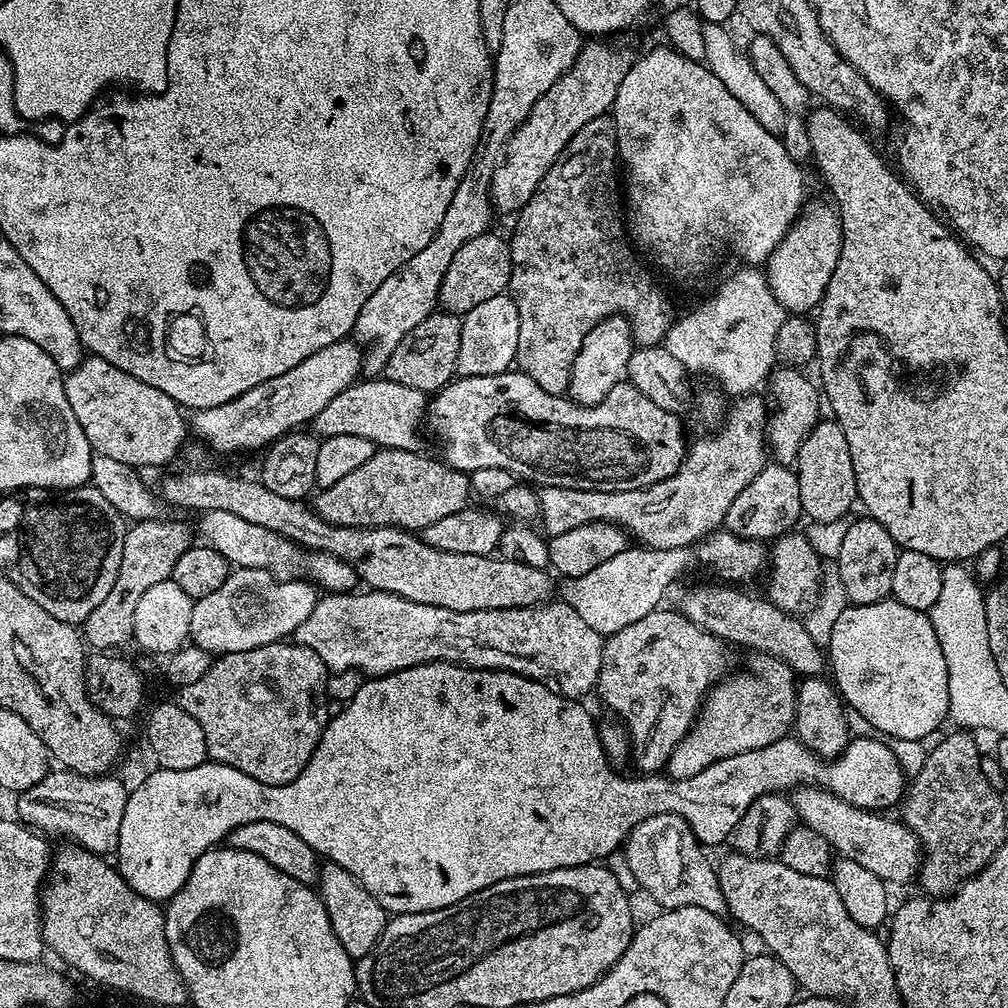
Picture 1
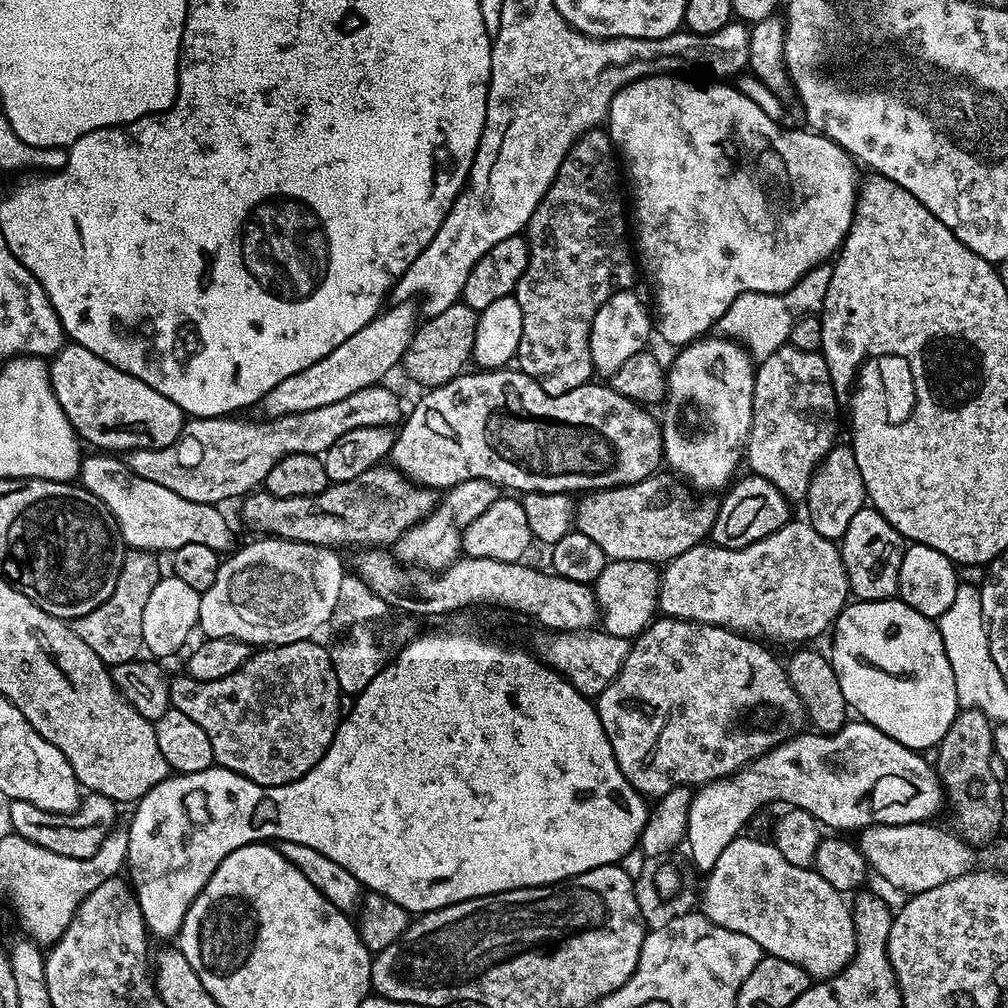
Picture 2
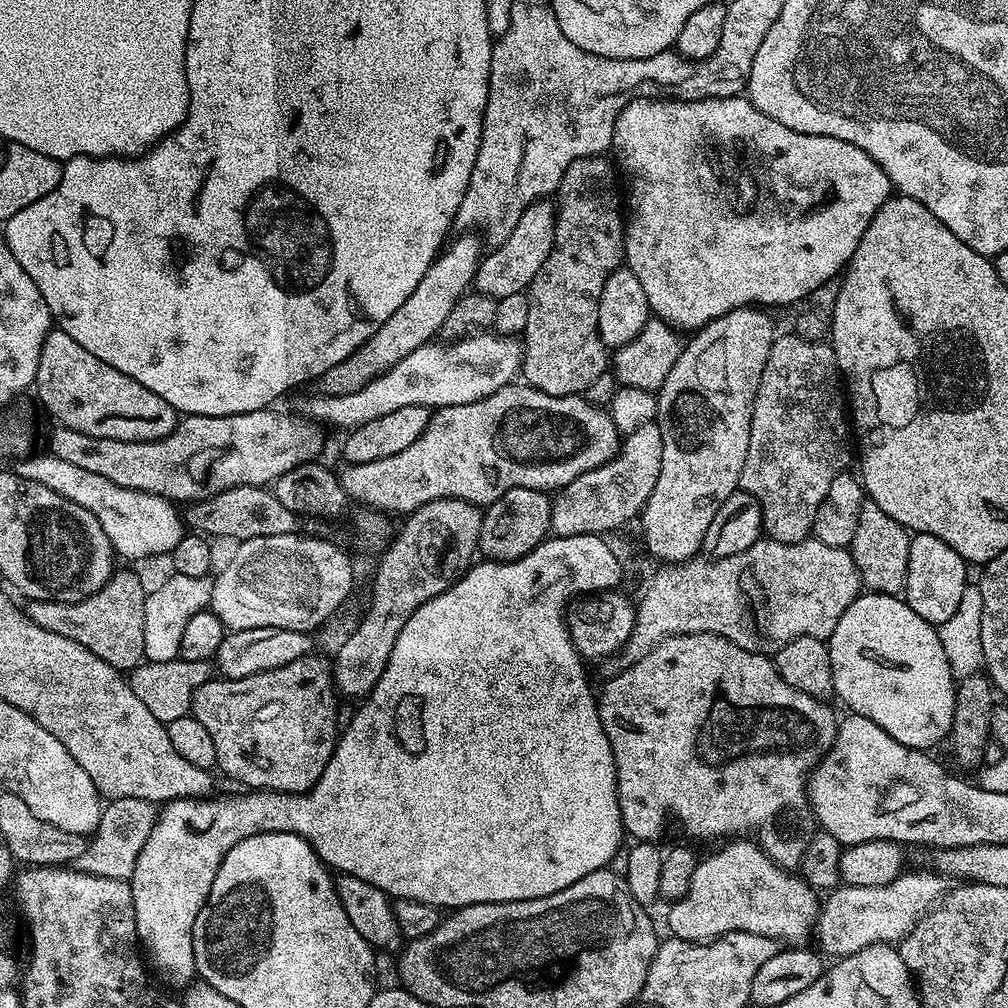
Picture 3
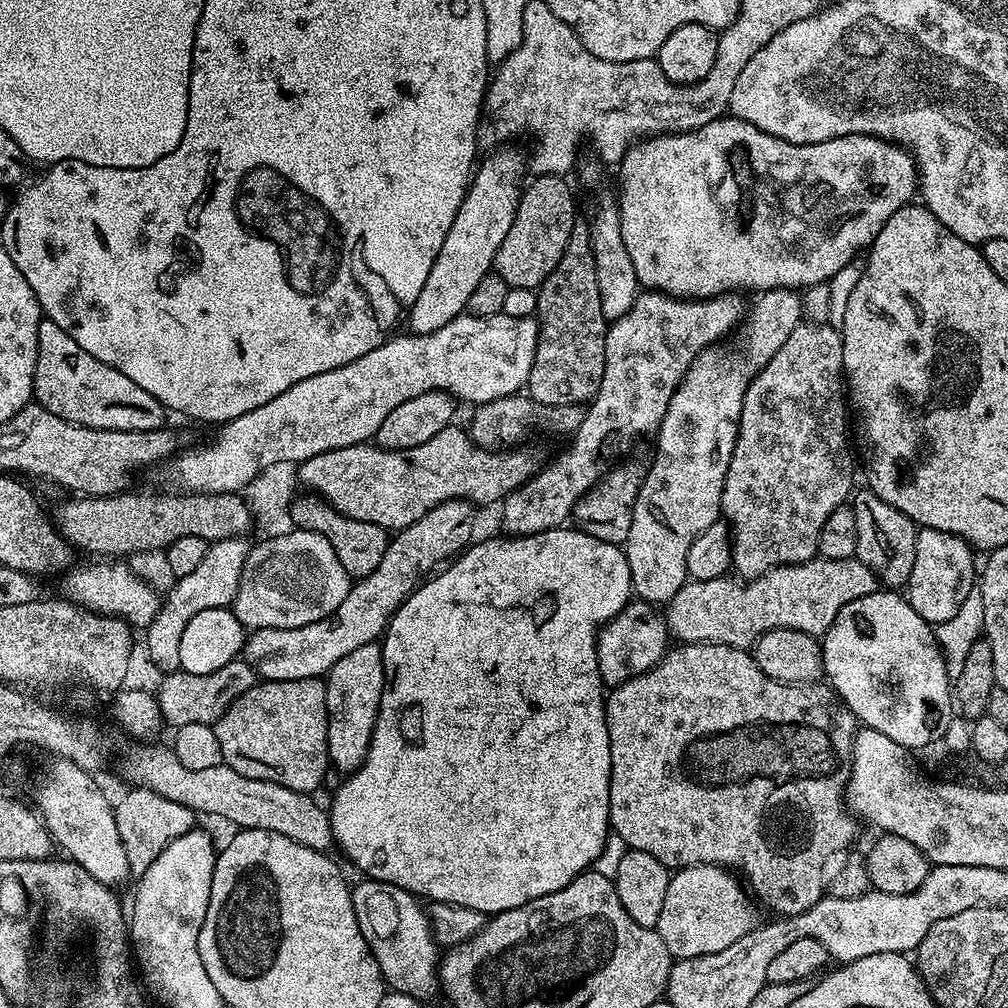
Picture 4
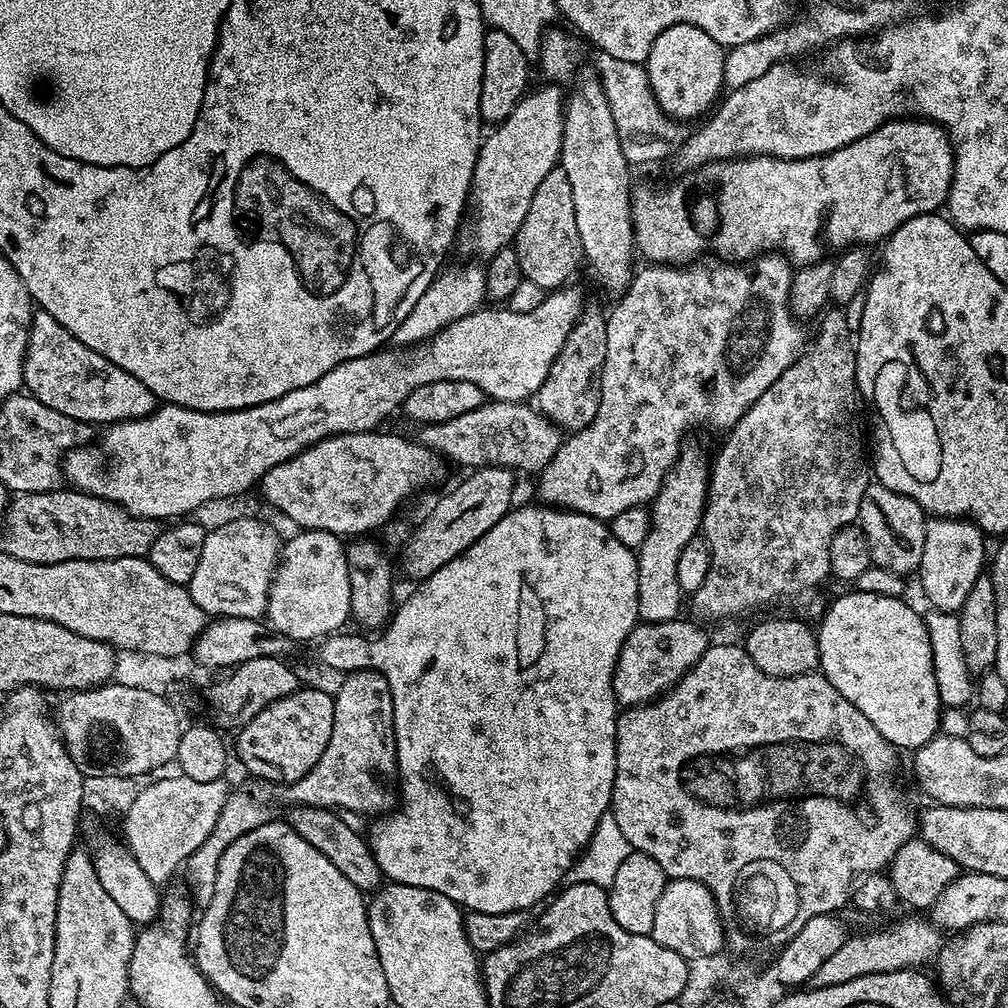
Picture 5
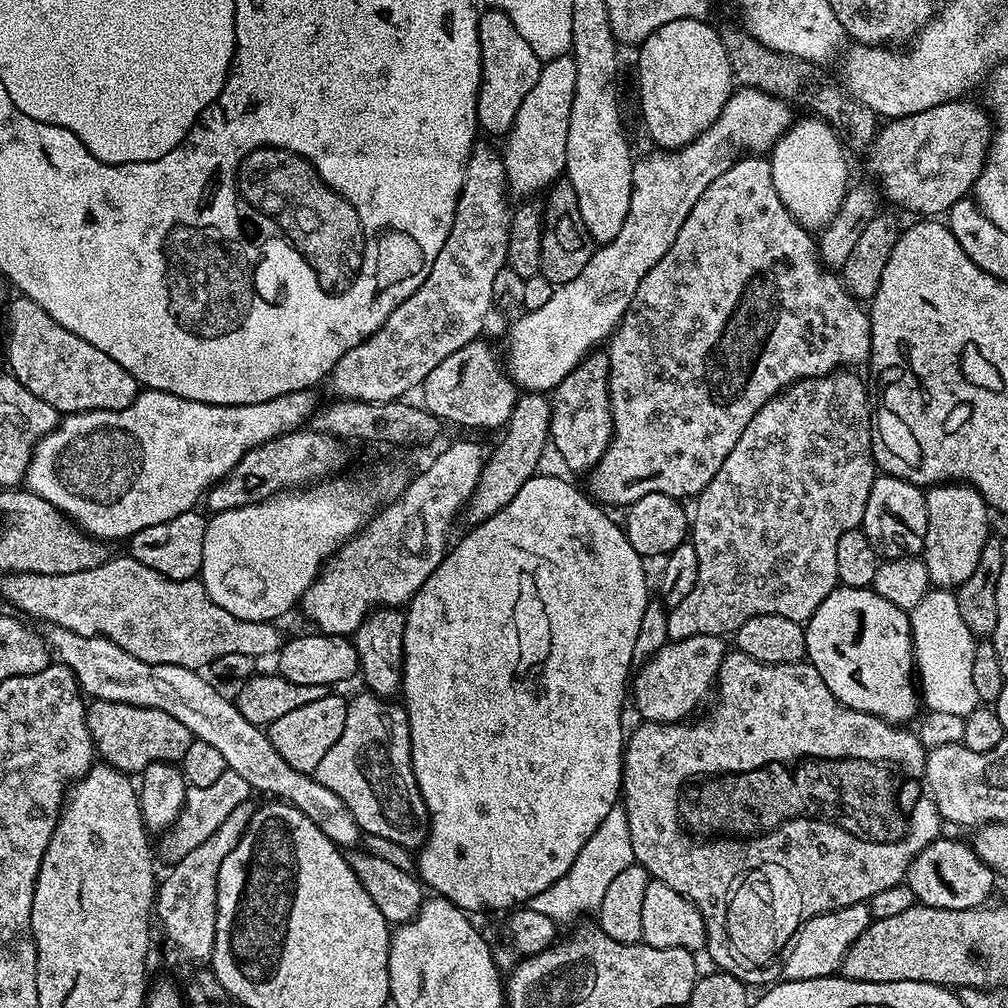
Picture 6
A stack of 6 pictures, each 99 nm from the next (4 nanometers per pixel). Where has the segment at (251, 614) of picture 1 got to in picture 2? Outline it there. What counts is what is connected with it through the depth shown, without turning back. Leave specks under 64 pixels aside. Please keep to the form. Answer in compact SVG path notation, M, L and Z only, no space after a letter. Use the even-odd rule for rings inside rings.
M256 539L260 540L245 548L237 547L221 563L218 578L214 578L214 586L199 593L196 605L199 631L204 631L203 635L207 638L230 638L250 646L275 646L310 640L313 631L330 618L335 608L338 590L341 589L342 578L346 573L346 567L340 561L341 553L335 547L310 545L306 542Z

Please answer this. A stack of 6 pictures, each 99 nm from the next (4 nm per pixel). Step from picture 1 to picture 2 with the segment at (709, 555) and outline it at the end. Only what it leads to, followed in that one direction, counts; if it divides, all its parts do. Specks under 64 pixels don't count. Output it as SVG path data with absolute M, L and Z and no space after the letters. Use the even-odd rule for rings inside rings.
M620 561L605 563L602 574L593 583L593 592L600 606L603 631L609 636L629 640L640 635L655 617L660 596L660 572L648 561Z

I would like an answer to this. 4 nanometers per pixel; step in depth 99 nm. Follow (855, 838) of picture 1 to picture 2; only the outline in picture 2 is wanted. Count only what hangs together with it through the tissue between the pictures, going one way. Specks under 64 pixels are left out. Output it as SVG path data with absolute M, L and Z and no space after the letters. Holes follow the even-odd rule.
M932 822L876 824L859 833L858 847L869 869L875 875L877 872L890 887L903 894L934 890L934 886L942 886L942 882L950 882L977 867L977 849L973 845L961 840L955 831L947 827L935 828L934 825Z

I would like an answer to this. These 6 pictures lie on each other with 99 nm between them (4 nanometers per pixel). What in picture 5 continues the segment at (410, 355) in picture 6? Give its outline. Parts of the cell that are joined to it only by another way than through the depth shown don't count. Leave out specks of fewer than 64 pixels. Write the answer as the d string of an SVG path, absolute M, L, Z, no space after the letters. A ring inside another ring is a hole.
M474 264L456 266L447 270L443 269L432 280L426 293L422 294L414 309L402 321L399 321L393 329L393 343L414 346L431 339L438 332L461 320L463 317L479 311L483 307L487 296L485 294L485 269Z

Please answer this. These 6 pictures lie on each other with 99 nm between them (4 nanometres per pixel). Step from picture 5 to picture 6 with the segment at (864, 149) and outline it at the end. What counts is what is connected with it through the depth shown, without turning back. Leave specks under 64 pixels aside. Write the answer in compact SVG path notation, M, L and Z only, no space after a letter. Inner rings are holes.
M957 98L945 104L935 104L930 110L918 114L888 120L885 125L877 131L876 141L866 156L869 170L880 179L878 188L885 201L889 200L908 212L920 212L916 214L924 218L940 218L975 189L994 131L993 121L985 109L983 112L968 98Z

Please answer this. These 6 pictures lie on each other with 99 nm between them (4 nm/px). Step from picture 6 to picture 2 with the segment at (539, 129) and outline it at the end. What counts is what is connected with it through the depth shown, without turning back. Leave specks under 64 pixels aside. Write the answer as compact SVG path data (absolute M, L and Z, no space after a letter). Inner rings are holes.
M396 302L387 310L381 311L380 315L373 318L369 324L362 326L362 330L358 330L358 334L354 334L351 338L346 338L346 342L342 342L342 346L338 346L338 350L330 350L330 354L326 358L322 358L322 362L314 362L314 366L306 366L306 370L298 370L298 374L290 374L290 378L286 378L286 382L278 382L278 386L274 386L274 390L270 390L270 394L266 394L261 398L258 405L259 411L264 412L265 417L285 416L286 414L298 414L306 410L318 410L318 406L330 406L330 402L342 402L342 398L350 398L350 394L354 394L363 388L371 388L379 385L380 380L392 367L399 365L403 361L406 350L412 341L412 335L415 334L418 327L418 319L416 320L416 312L418 316L418 308L412 302Z

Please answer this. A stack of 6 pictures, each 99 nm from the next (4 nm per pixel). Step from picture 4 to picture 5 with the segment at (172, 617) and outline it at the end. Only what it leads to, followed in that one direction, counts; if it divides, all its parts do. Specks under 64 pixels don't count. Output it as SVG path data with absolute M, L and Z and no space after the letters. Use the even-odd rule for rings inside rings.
M228 520L221 528L211 529L202 546L198 570L194 570L194 578L186 587L190 598L209 617L256 618L267 607L270 578L276 575L277 563L278 539L264 520Z

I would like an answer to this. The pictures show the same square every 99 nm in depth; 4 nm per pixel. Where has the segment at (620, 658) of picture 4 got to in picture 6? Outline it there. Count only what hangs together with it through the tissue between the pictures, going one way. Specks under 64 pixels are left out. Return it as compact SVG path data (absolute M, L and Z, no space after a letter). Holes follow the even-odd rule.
M698 634L694 638L682 638L673 640L662 646L650 657L645 664L639 665L634 679L630 684L630 700L636 703L636 712L641 721L649 724L678 724L689 719L688 716L704 699L713 695L716 686L716 676L726 655L726 643L723 636L711 636L710 634Z

